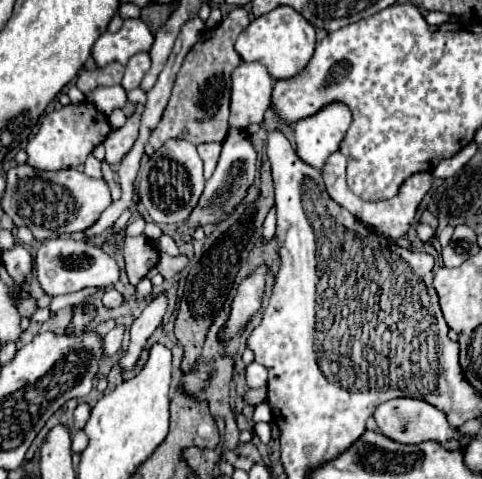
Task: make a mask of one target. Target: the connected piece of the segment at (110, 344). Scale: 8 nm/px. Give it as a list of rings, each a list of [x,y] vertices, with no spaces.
[[[117,324],[117,326],[103,338],[103,350],[105,350],[105,356],[113,356],[113,354],[121,348],[123,332],[125,332],[125,326],[123,326],[123,324]]]

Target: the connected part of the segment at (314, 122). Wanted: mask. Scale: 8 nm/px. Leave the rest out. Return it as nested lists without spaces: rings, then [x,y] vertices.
[[[339,102],[325,106],[325,110],[319,110],[313,118],[303,118],[295,124],[297,156],[305,164],[321,170],[327,158],[339,150],[349,122],[351,114],[347,106],[341,106]]]

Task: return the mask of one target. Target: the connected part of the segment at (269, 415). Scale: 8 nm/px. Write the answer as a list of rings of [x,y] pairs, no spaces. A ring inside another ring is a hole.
[[[267,401],[257,405],[253,412],[254,423],[259,423],[261,421],[271,421],[273,419],[273,412],[271,406]]]

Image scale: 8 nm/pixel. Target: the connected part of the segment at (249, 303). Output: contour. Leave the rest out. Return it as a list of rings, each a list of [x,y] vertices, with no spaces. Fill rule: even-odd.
[[[257,268],[257,272],[247,276],[237,290],[229,322],[223,330],[225,338],[231,338],[233,334],[243,330],[243,326],[249,322],[249,318],[261,308],[263,292],[265,292],[265,268]]]

